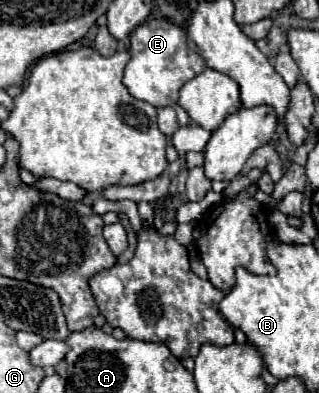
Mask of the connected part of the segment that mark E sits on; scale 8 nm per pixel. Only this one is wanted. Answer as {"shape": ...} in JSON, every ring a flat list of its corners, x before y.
{"shape":[[165,18,147,20,141,26,137,26,131,34,129,54,131,60,125,68,123,84,133,98,149,102,155,108,175,106,181,86,207,68,205,60,187,46,185,30,171,24]]}

